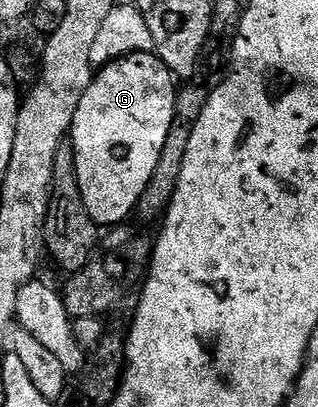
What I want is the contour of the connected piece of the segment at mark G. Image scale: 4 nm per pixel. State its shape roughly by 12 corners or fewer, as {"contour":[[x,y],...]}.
{"contour":[[155,51],[93,75],[70,147],[97,226],[135,213],[174,122]]}

